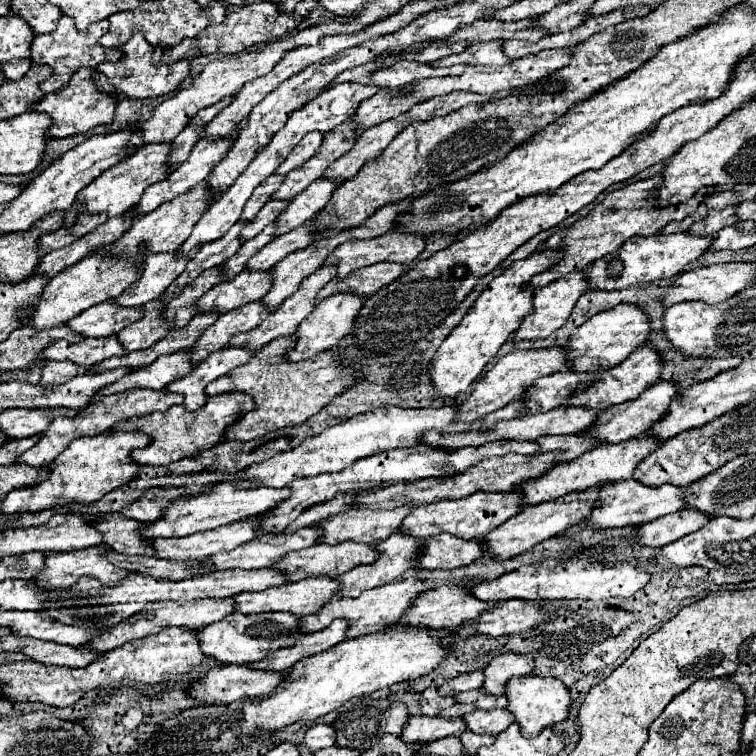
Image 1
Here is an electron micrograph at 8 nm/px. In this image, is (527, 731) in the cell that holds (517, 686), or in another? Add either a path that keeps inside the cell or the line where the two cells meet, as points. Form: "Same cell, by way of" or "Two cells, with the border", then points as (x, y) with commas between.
Same cell, by way of (522, 708)

